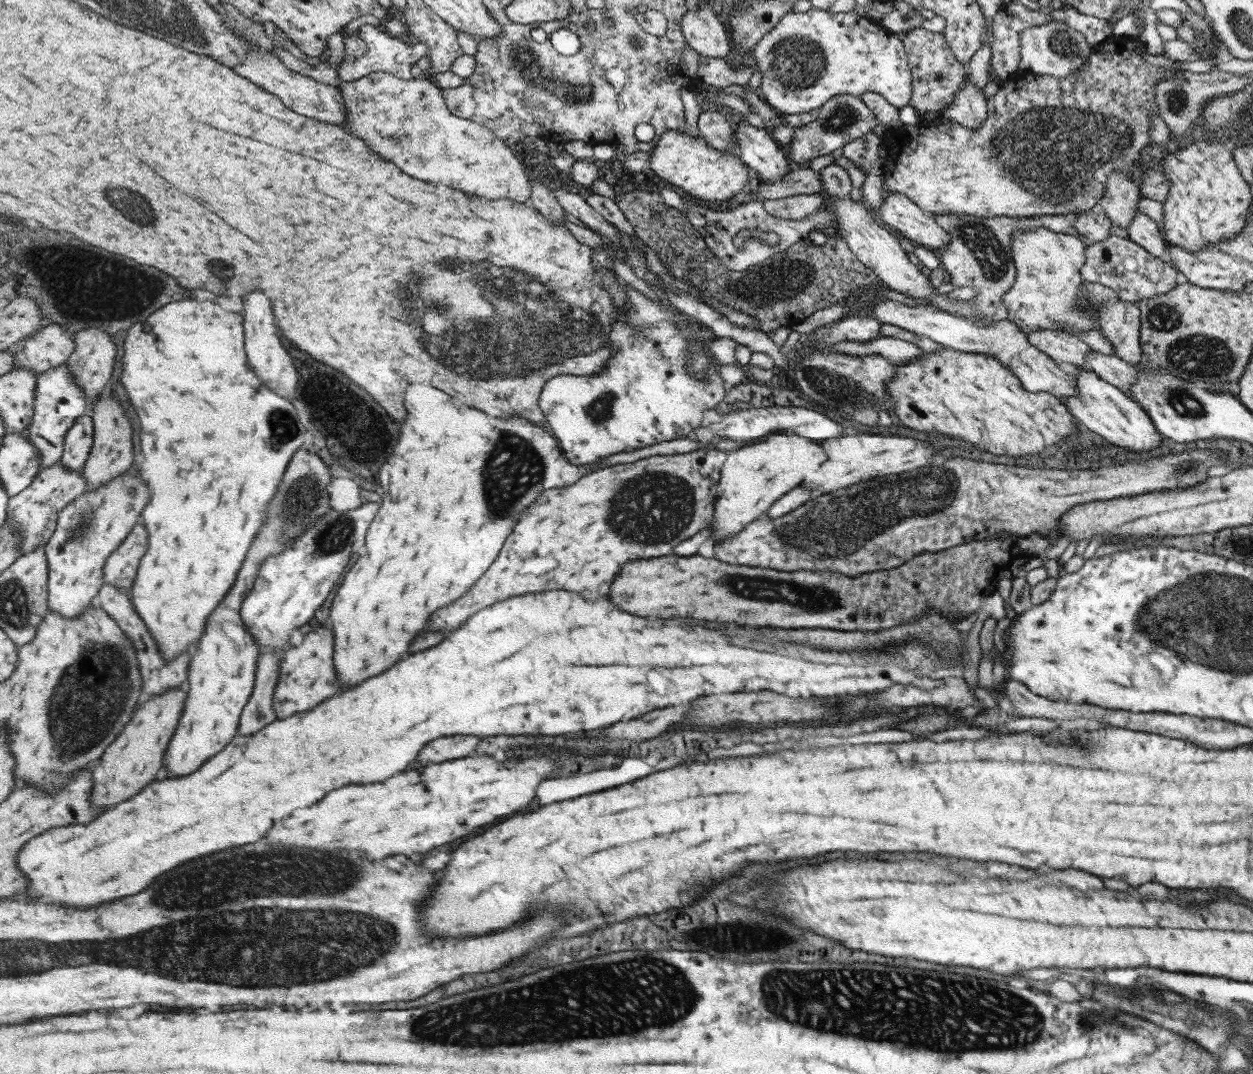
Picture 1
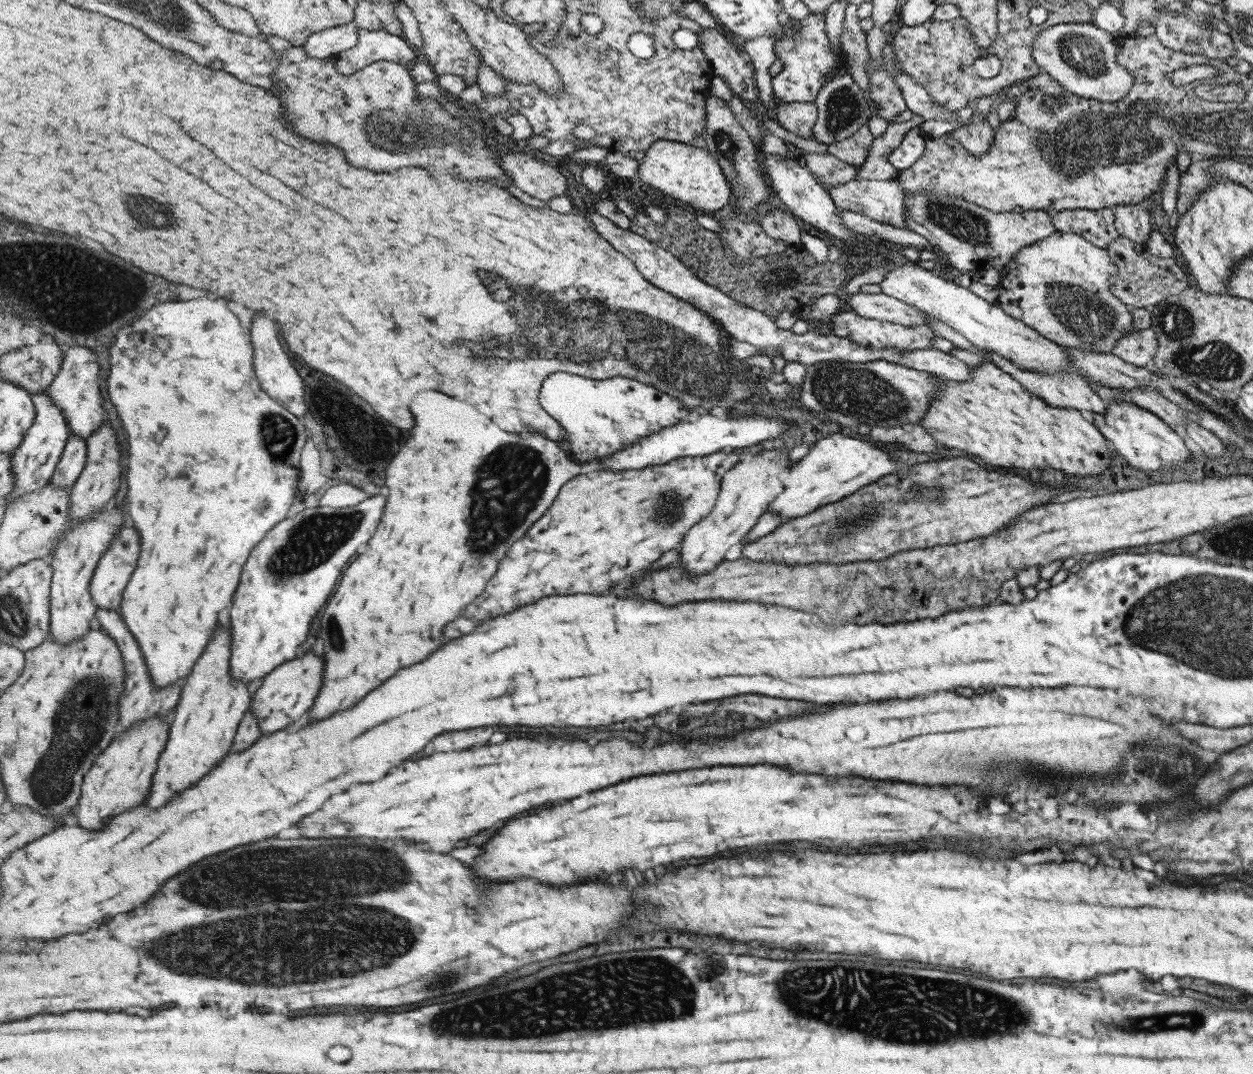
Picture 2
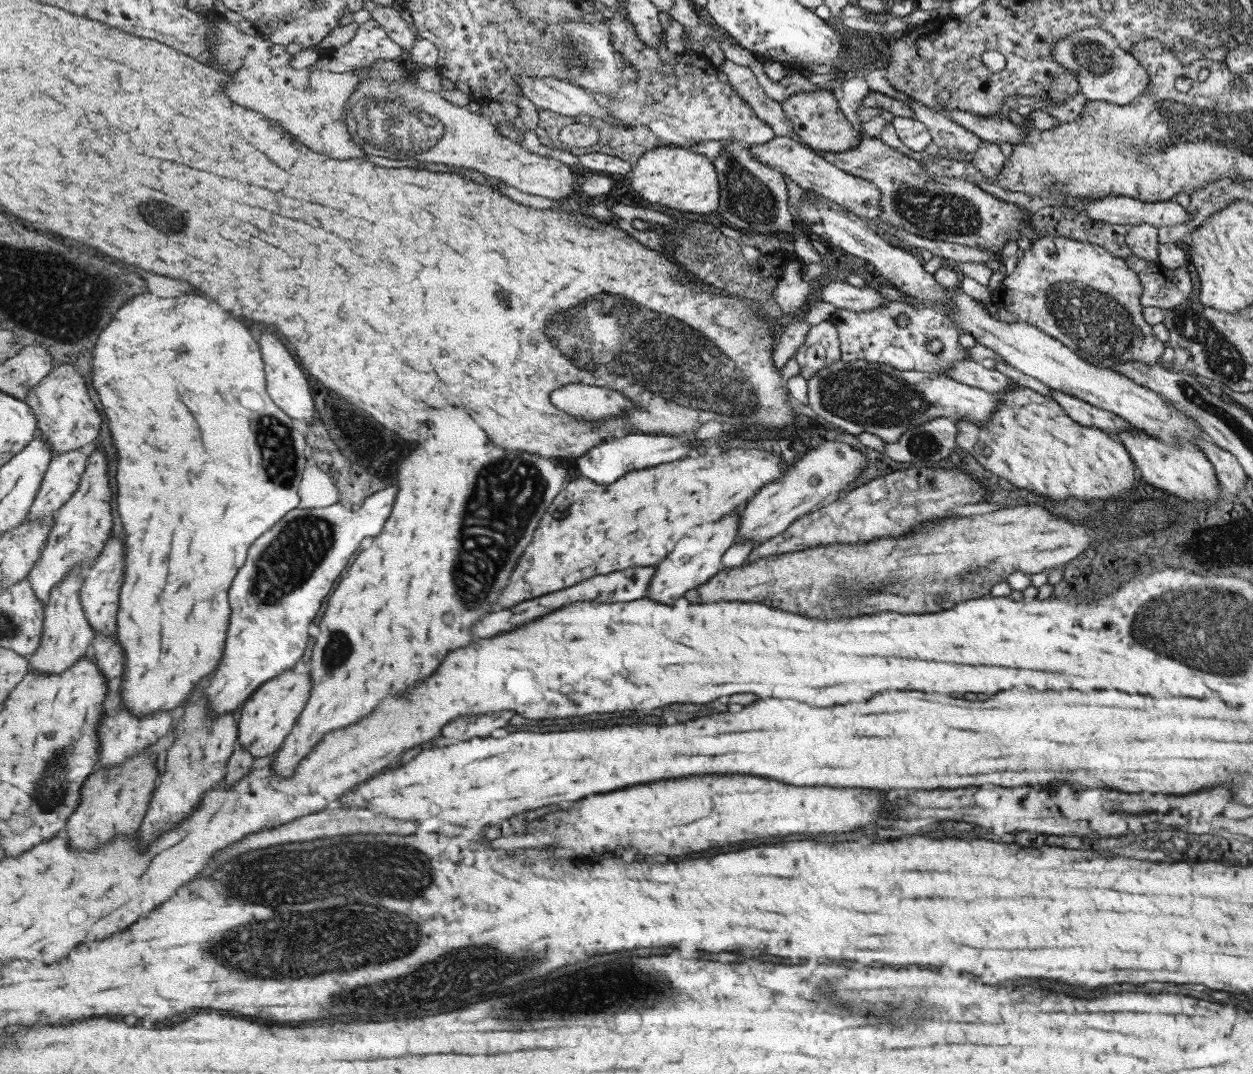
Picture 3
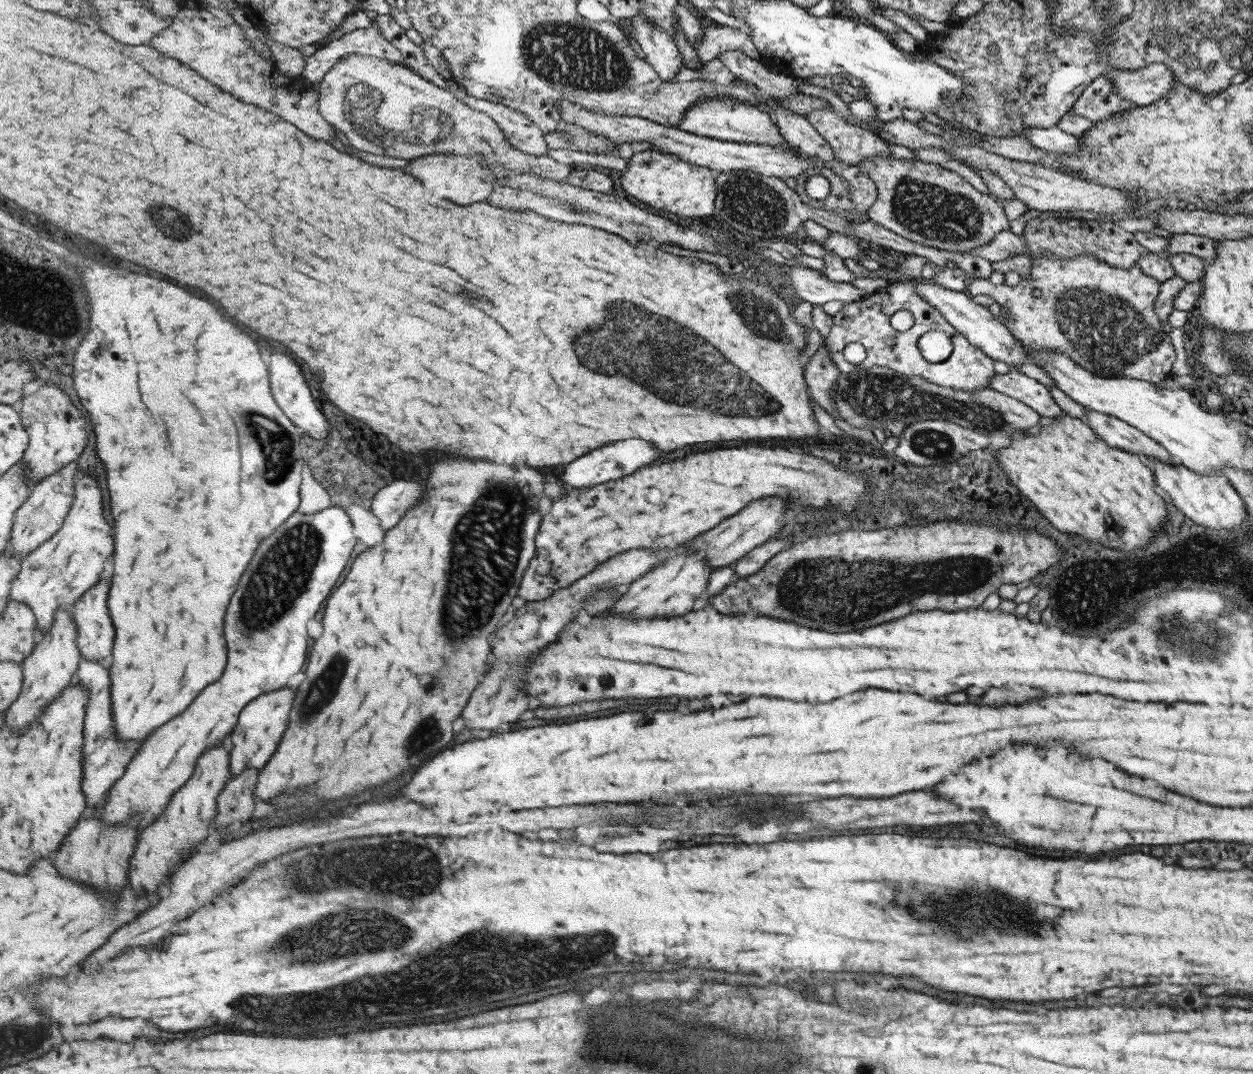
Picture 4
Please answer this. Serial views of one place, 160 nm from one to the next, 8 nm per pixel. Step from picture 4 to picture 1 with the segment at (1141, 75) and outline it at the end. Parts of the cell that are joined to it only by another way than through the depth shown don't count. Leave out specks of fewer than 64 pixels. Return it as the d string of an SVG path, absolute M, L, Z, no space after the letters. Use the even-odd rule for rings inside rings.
M1051 18L1045 23L1035 23L1021 31L1018 42L1018 54L1020 55L1018 68L1021 71L1055 78L1073 77L1078 79L1076 72L1094 50L1095 46L1089 44L1080 32L1068 27L1064 22Z

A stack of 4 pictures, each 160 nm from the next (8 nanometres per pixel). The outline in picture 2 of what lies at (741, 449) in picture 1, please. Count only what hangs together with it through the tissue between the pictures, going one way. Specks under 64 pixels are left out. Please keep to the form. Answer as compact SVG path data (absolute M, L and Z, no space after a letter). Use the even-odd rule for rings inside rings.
M763 450L753 456L743 456L731 470L725 472L720 480L715 507L697 523L689 536L685 536L685 544L681 544L681 563L690 575L712 571L725 558L729 547L744 540L769 503L784 489L784 477L791 469L791 464L785 450Z

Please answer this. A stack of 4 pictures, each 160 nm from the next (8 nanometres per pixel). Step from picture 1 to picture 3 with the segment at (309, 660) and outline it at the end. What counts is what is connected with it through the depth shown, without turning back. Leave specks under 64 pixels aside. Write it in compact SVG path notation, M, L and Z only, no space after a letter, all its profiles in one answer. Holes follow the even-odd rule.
M297 669L282 672L275 679L260 686L251 699L247 699L240 713L239 742L253 754L254 758L265 758L275 754L275 750L285 742L296 726L301 712L304 712L311 696L311 674Z

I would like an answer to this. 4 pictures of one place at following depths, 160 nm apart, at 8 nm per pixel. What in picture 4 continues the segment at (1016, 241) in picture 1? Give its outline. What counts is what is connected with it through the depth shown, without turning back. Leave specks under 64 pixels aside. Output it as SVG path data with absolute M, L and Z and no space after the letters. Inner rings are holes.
M1037 255L1031 258L1029 276L1026 279L1021 277L1019 282L1014 286L992 285L987 279L985 280L975 277L974 279L969 280L969 283L965 288L965 292L967 292L970 296L976 294L987 294L987 296L990 296L997 304L999 304L1002 308L1004 316L1002 325L1013 337L1021 341L1023 347L1025 347L1027 351L1030 351L1028 353L1033 355L1035 365L1039 364L1041 355L1045 354L1045 352L1059 352L1059 354L1069 356L1069 360L1073 360L1073 363L1077 364L1077 366L1081 366L1083 370L1091 372L1091 374L1095 376L1125 377L1157 384L1159 381L1164 380L1171 375L1171 365L1176 357L1174 348L1170 342L1169 334L1165 334L1165 332L1161 330L1161 326L1159 325L1160 320L1154 313L1154 300L1158 295L1160 287L1160 283L1150 276L1145 276L1145 273L1141 272L1140 268L1137 266L1129 268L1115 268L1110 264L1099 260L1093 255L1077 255L1070 259L1058 259L1057 257L1048 257L1047 255ZM1033 288L1037 288L1040 292L1038 299L1031 295L1031 290L1033 290Z

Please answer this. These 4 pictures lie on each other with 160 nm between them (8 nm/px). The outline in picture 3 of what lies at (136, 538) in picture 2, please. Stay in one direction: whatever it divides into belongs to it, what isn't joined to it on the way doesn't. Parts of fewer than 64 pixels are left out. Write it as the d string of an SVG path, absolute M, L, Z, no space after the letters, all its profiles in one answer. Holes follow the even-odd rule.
M109 537L104 551L97 557L96 563L87 570L81 600L84 604L89 624L97 633L105 633L110 637L117 637L117 616L119 616L119 596L125 582L125 542L123 538Z

